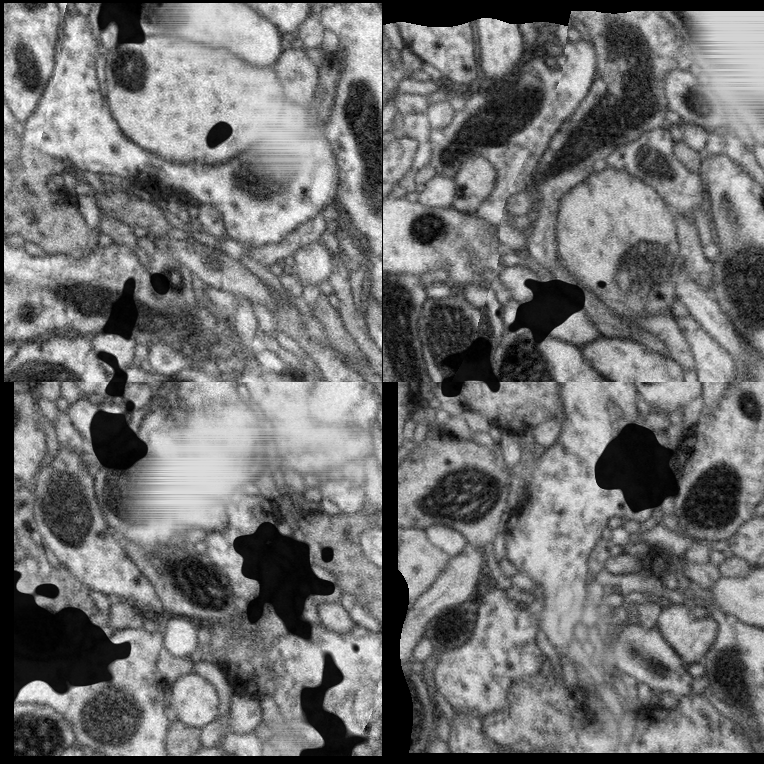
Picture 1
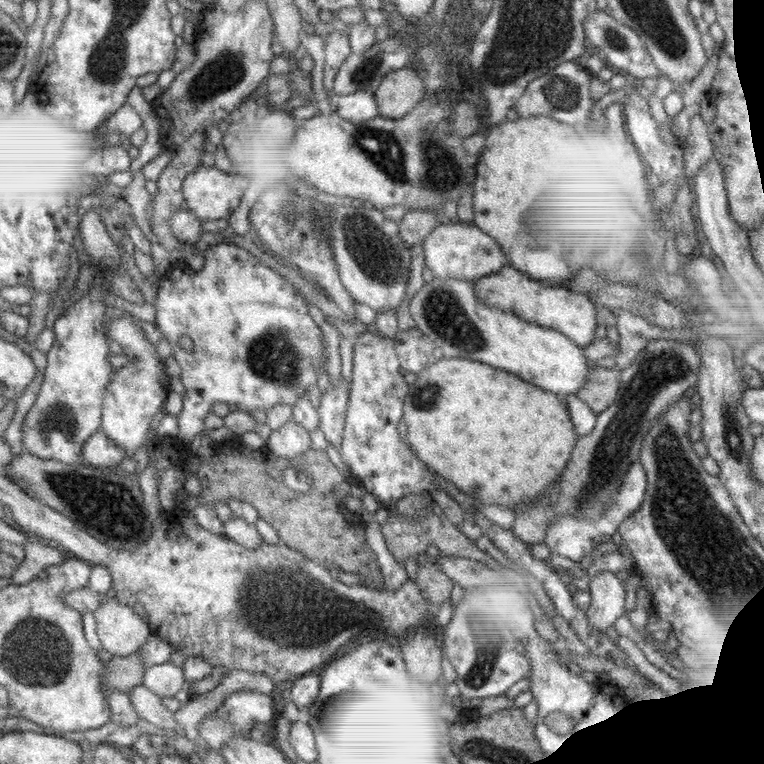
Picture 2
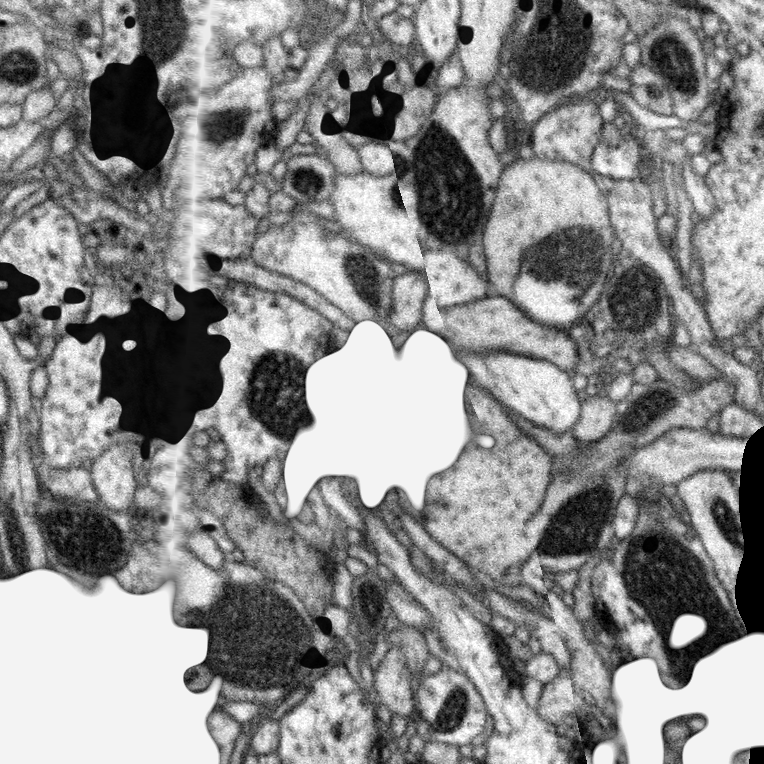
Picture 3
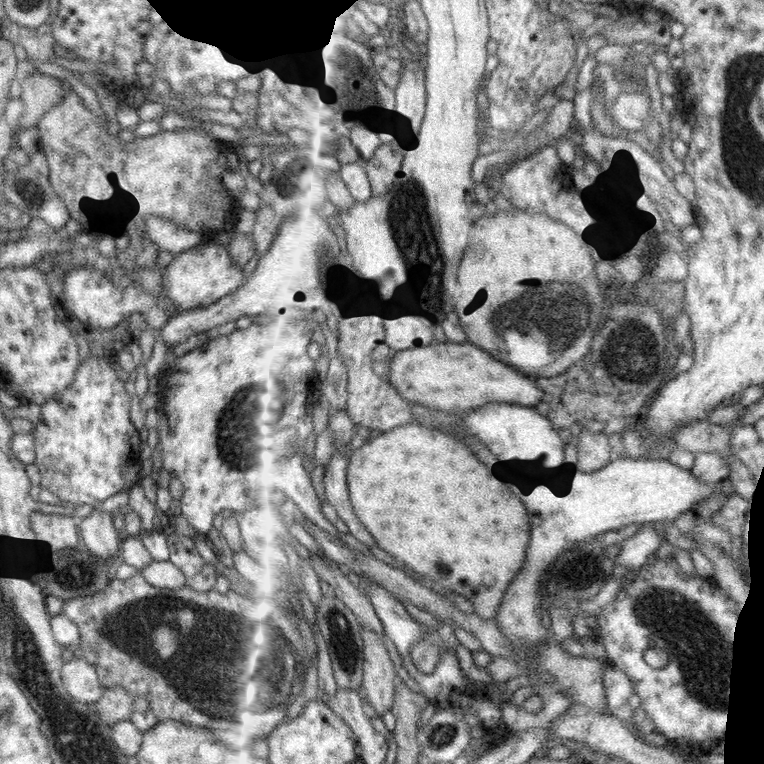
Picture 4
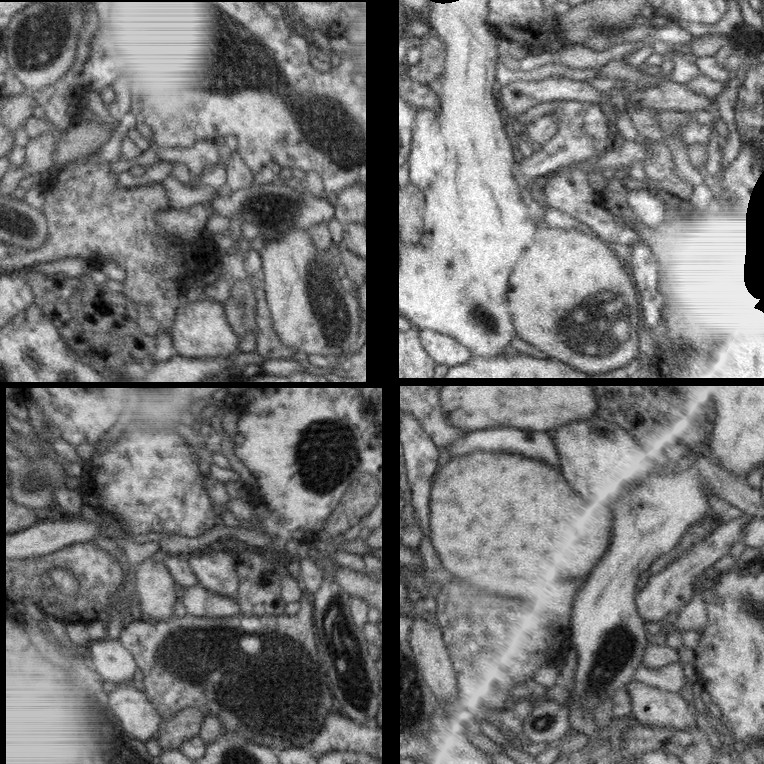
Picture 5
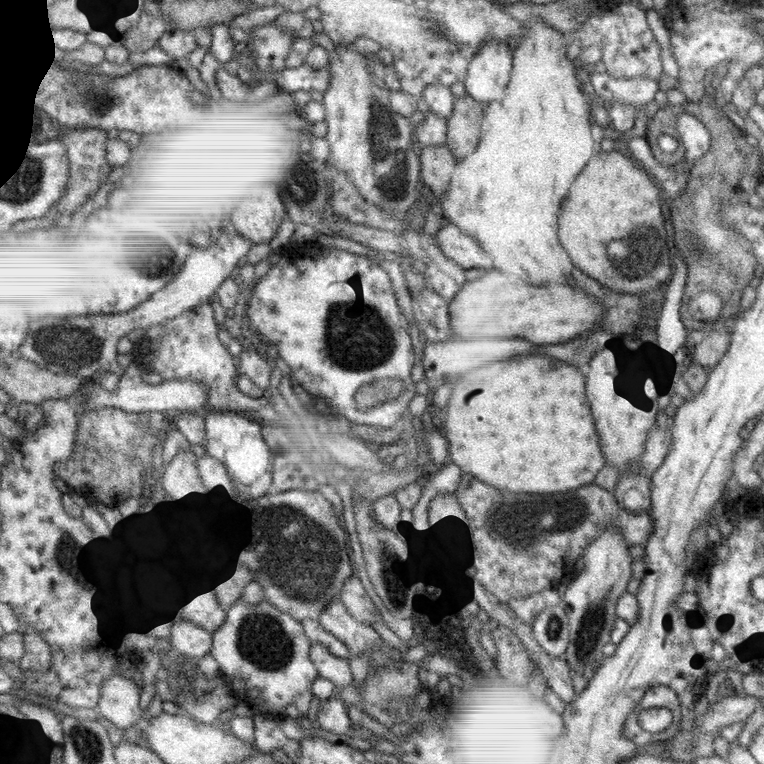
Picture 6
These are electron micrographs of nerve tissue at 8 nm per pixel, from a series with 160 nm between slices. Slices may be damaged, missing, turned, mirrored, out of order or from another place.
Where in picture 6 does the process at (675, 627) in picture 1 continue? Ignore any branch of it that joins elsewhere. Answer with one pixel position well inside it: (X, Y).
(257, 216)

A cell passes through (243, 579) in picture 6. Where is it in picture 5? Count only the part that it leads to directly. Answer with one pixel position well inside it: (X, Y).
(185, 724)

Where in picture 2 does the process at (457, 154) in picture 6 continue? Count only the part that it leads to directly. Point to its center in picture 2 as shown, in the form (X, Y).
(399, 92)

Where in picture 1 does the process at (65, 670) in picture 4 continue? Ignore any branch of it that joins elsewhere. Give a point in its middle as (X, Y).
(195, 702)

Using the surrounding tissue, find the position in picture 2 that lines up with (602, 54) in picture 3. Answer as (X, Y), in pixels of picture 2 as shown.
(581, 19)

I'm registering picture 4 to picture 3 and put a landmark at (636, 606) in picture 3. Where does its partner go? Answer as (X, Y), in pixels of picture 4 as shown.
(650, 640)

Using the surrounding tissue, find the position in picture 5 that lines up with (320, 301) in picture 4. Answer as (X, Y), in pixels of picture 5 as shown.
(337, 350)

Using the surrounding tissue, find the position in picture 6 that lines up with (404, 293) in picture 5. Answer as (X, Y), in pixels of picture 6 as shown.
(443, 184)

